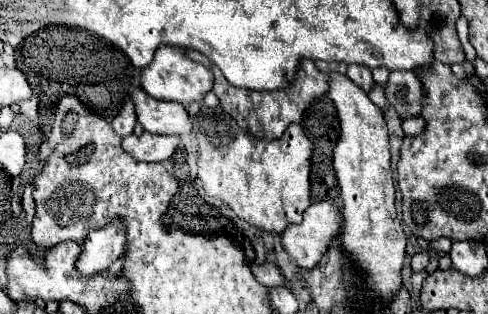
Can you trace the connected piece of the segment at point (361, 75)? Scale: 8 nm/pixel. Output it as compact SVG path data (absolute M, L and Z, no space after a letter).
M351 65L351 67L347 69L347 77L349 77L355 85L359 85L361 89L365 89L365 91L369 91L371 85L373 85L371 69L365 67L365 65Z

